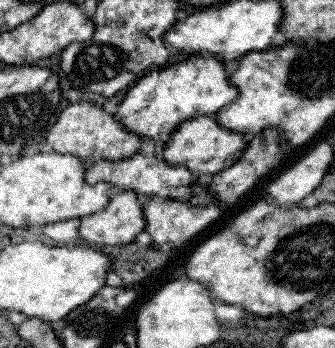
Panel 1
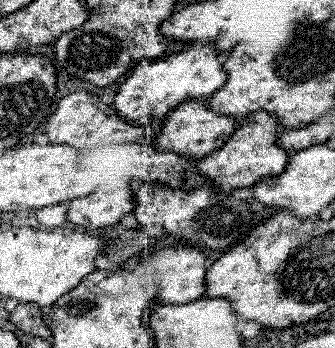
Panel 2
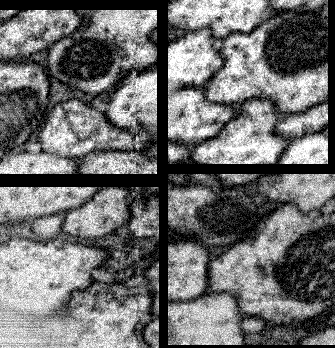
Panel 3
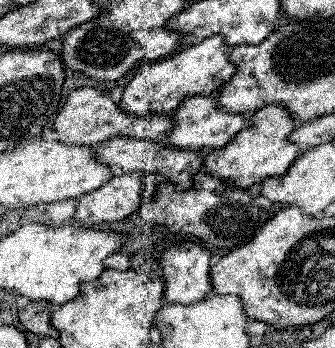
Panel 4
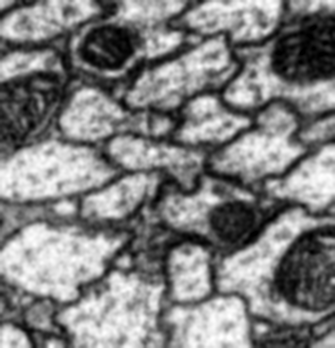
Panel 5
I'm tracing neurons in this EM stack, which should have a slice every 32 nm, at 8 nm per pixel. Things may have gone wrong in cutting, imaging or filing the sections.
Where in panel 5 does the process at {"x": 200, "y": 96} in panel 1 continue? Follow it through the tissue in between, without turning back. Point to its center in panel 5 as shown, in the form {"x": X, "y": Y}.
{"x": 164, "y": 87}

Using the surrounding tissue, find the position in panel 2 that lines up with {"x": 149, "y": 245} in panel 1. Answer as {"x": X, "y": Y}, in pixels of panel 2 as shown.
{"x": 132, "y": 228}

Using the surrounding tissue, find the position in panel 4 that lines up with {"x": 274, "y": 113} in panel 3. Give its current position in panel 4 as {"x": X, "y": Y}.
{"x": 282, "y": 124}

